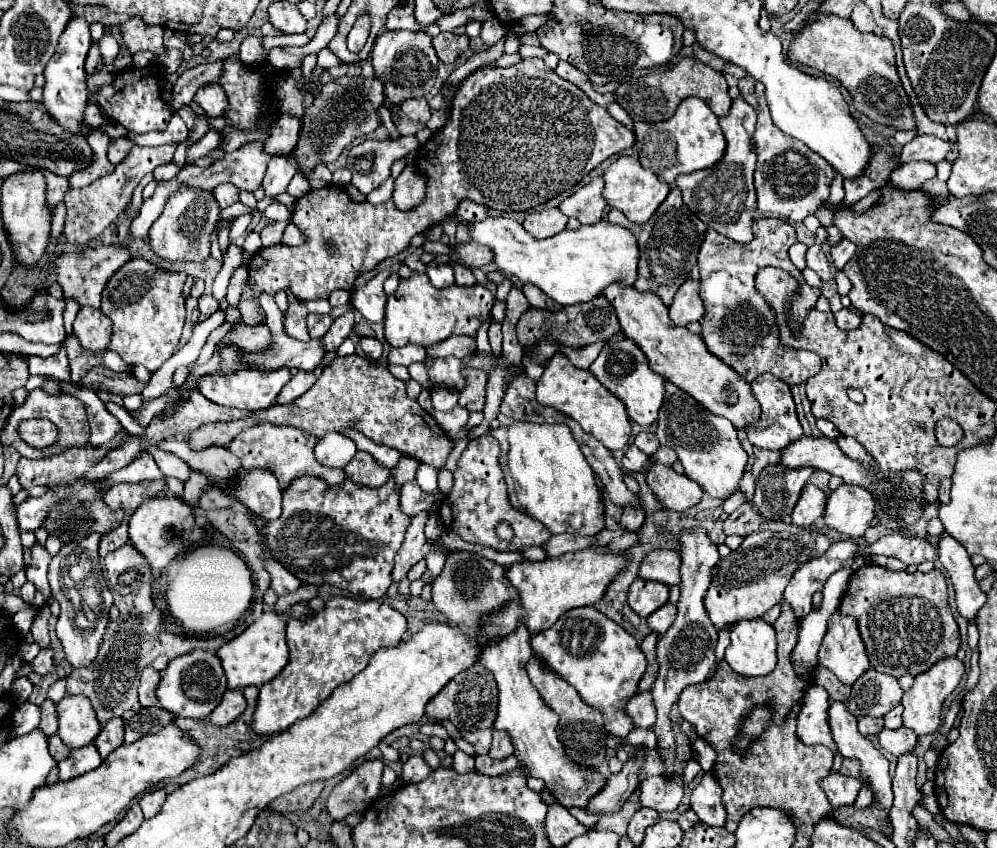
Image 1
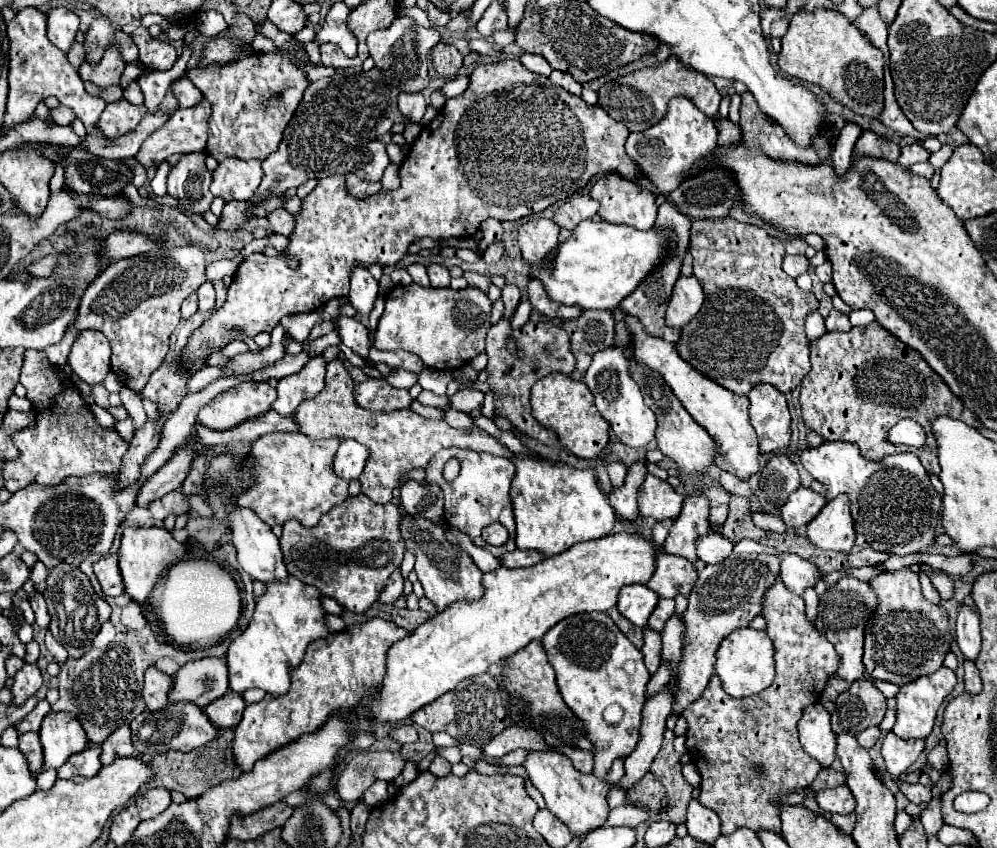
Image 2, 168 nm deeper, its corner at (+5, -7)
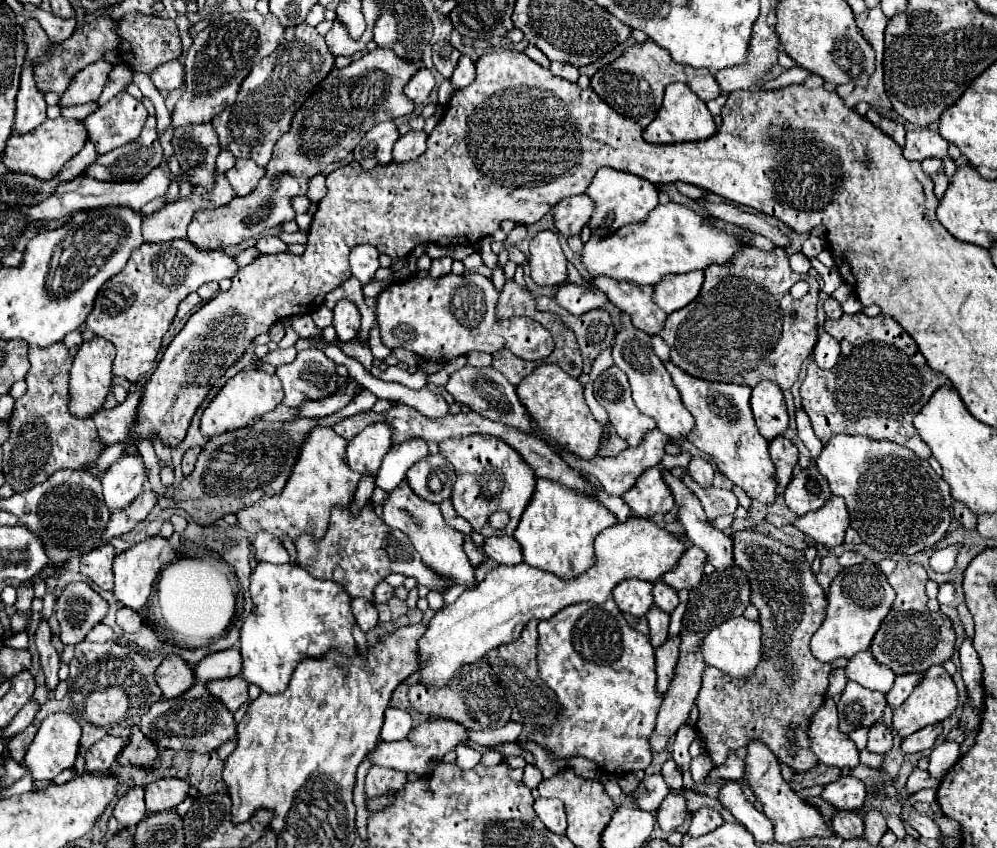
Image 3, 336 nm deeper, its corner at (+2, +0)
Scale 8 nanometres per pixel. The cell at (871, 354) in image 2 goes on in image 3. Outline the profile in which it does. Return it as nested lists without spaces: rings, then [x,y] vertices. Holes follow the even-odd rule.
[[[843,315],[837,321],[825,321],[825,331],[841,343],[839,361],[829,371],[819,369],[811,361],[801,385],[803,409],[811,417],[813,431],[821,443],[827,445],[839,433],[865,435],[871,439],[889,439],[911,449],[917,457],[929,459],[931,449],[915,433],[913,417],[929,401],[933,389],[949,385],[947,377],[923,361],[917,343],[887,315]]]

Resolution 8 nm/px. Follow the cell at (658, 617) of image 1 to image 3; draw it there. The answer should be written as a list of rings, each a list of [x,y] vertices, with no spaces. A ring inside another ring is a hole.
[[[663,581],[653,583],[653,599],[655,599],[655,605],[659,609],[663,609],[665,613],[671,613],[679,605],[677,591],[673,587],[669,587],[667,583],[663,583]]]

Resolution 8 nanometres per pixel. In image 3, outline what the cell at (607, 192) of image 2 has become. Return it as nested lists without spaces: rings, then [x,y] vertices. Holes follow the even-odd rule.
[[[601,167],[599,173],[593,177],[591,185],[587,187],[585,195],[589,195],[595,201],[595,211],[589,221],[591,235],[595,237],[609,237],[619,227],[629,223],[643,223],[651,209],[657,207],[657,187],[643,177],[621,173],[617,169]]]

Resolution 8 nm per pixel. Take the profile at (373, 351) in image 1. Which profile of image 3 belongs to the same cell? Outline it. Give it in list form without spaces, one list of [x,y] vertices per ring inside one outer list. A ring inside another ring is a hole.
[[[341,299],[341,301],[335,305],[333,313],[335,313],[335,317],[333,317],[333,327],[337,329],[337,337],[339,337],[341,341],[353,339],[353,337],[359,333],[359,327],[361,327],[361,323],[359,323],[361,315],[359,315],[359,309],[355,307],[355,303],[351,303],[351,301],[347,301],[347,299]]]

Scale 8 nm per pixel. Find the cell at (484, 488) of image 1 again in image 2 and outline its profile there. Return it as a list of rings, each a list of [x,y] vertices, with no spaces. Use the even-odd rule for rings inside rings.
[[[468,448],[442,450],[442,452],[438,452],[438,456],[434,456],[430,466],[426,468],[426,480],[438,484],[442,494],[444,494],[444,520],[446,520],[448,526],[466,532],[476,546],[484,544],[482,538],[480,538],[480,532],[488,524],[500,522],[502,526],[508,528],[510,538],[508,538],[508,542],[504,546],[494,548],[494,546],[484,544],[484,548],[488,548],[496,558],[504,556],[506,552],[516,550],[516,544],[514,544],[514,520],[512,520],[512,508],[510,508],[510,496],[508,496],[512,478],[514,478],[514,464],[508,458],[500,458],[500,456],[494,456],[494,454],[488,454],[488,452],[474,452],[474,450],[468,450]],[[452,456],[456,456],[460,460],[462,468],[460,468],[460,474],[452,482],[448,482],[442,476],[442,468]]]

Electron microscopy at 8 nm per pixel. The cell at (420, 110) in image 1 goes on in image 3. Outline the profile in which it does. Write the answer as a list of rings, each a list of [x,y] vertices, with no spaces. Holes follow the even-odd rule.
[[[427,67],[419,69],[413,79],[407,83],[405,87],[405,95],[415,103],[415,105],[423,105],[429,99],[429,93],[435,87],[435,79],[431,75],[431,71]]]

